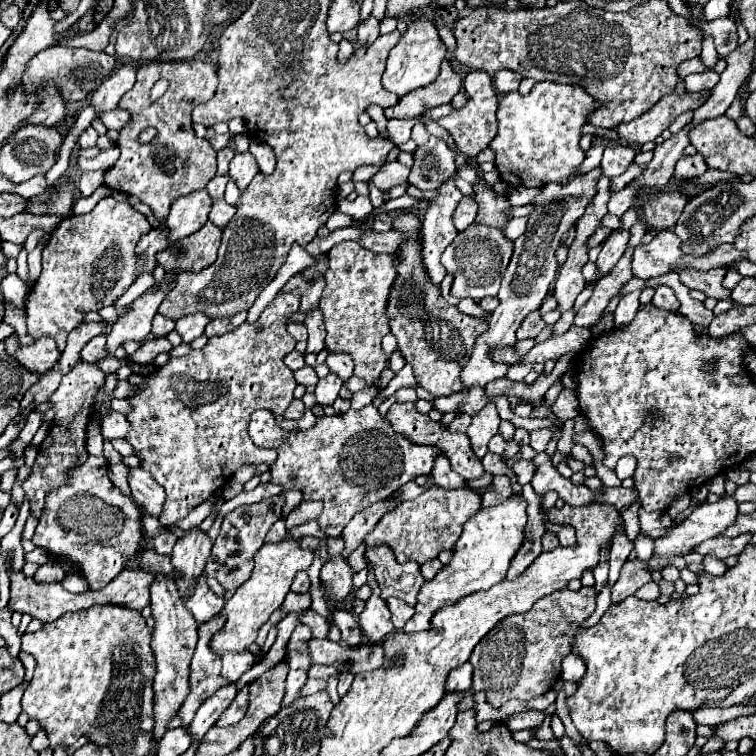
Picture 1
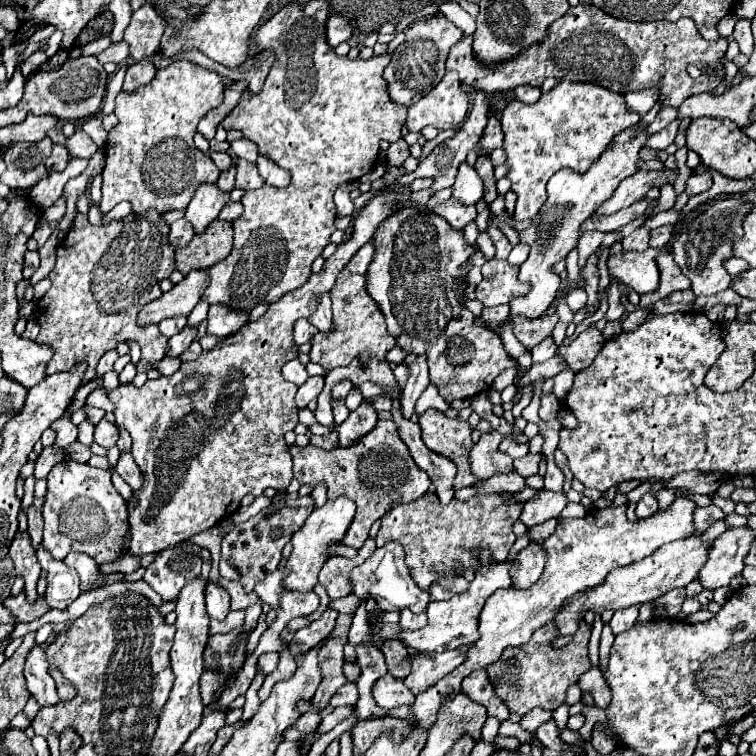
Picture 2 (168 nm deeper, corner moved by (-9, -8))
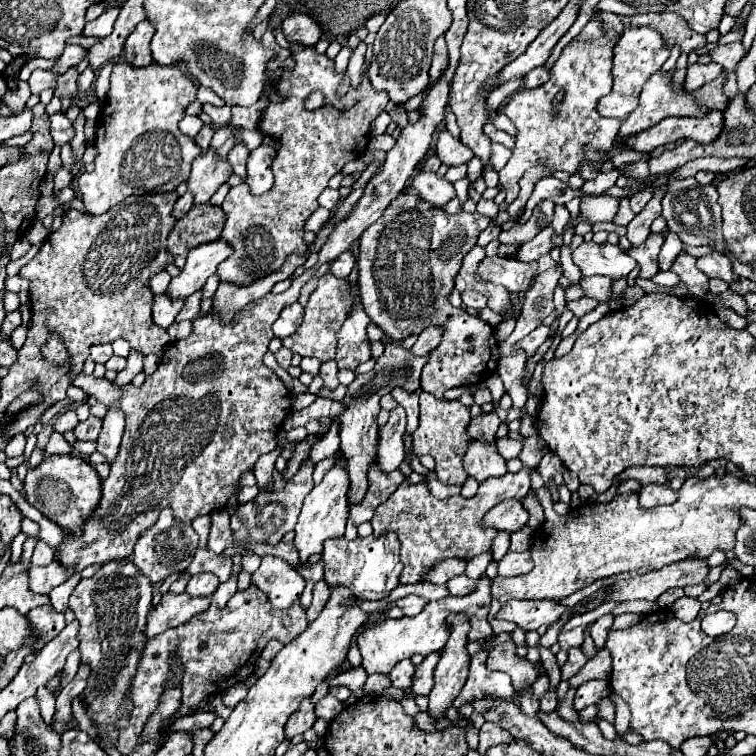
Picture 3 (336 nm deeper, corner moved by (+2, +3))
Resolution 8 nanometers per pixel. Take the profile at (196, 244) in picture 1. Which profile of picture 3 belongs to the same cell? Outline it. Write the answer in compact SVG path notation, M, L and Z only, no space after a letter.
M195 204L181 220L175 222L167 238L167 250L175 258L175 266L183 268L191 248L219 240L225 224L225 214L219 206Z

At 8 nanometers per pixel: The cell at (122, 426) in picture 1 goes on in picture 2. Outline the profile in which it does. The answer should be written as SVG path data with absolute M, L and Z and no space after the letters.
M102 419L96 429L94 429L94 441L104 447L104 449L110 449L116 445L116 439L118 439L118 427L106 419Z

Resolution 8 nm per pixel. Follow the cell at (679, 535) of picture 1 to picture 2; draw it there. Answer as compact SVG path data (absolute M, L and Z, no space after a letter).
M720 519L698 537L672 541L672 543L660 547L656 553L652 553L650 557L646 557L638 563L610 571L608 577L604 579L604 583L600 583L600 587L592 587L588 591L582 591L580 595L574 595L572 599L568 599L568 603L564 603L564 607L560 607L560 611L554 615L558 633L572 637L578 629L580 619L584 619L586 611L592 611L594 615L602 615L608 609L620 611L620 609L626 609L632 605L644 605L648 601L654 601L656 597L668 593L674 587L686 587L692 579L696 579L704 559L708 559L708 543L712 543L712 539L716 539L724 531L726 531L726 525Z

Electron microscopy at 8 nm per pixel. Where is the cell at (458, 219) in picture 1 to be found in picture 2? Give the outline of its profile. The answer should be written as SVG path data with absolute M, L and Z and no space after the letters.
M452 197L448 201L444 201L444 203L438 203L434 207L434 213L444 217L458 231L462 231L470 221L476 219L476 207L474 205L464 207L464 203L460 203L458 199L452 199Z

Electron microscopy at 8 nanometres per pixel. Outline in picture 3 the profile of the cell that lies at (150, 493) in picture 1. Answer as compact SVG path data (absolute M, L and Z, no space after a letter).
M111 406L107 416L103 418L103 428L101 428L101 434L97 438L97 452L101 452L109 464L113 464L113 460L119 454L123 426L125 426L123 412L117 406Z

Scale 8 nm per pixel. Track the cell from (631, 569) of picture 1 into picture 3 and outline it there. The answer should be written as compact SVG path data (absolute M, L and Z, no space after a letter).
M605 614L605 616L601 616L601 618L591 626L591 636L593 636L597 648L603 648L605 636L609 634L611 624L613 624L613 614Z

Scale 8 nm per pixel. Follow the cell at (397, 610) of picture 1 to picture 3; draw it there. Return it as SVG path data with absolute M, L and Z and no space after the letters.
M405 596L405 598L399 598L395 604L403 610L405 616L415 616L421 612L421 606L425 606L427 600L419 598L419 596Z

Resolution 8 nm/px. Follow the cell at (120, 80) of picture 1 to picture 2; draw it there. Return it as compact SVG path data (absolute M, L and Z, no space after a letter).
M142 59L134 65L130 65L128 73L126 73L126 79L124 79L124 91L132 93L136 87L140 85L146 85L154 79L154 61L152 59Z

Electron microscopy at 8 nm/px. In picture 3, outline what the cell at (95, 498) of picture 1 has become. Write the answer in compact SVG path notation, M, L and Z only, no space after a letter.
M45 456L43 462L35 470L29 470L25 478L25 500L45 518L55 522L63 532L81 536L85 520L91 518L91 514L97 510L97 504L101 502L101 478L81 456Z

